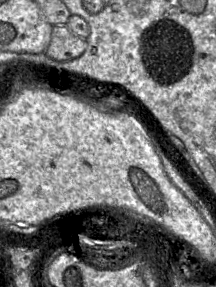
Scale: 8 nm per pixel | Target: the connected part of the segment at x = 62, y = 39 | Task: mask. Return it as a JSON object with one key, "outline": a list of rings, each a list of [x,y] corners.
{"outline":[[[53,25],[45,54],[56,61],[69,61],[81,56],[87,45],[87,39],[75,35],[67,25]]]}

